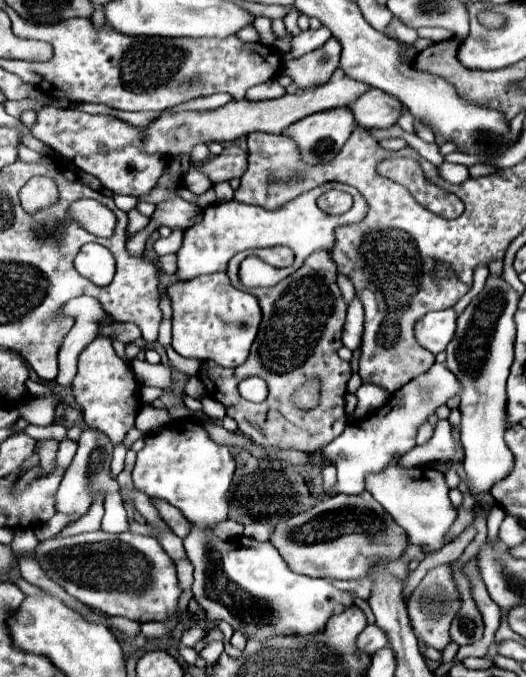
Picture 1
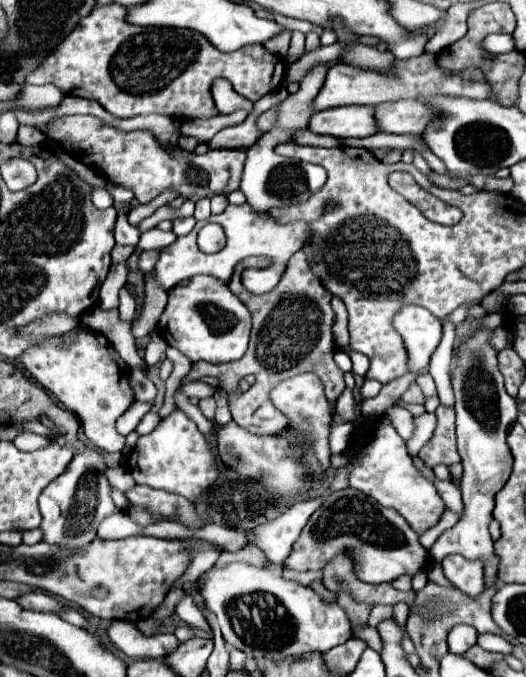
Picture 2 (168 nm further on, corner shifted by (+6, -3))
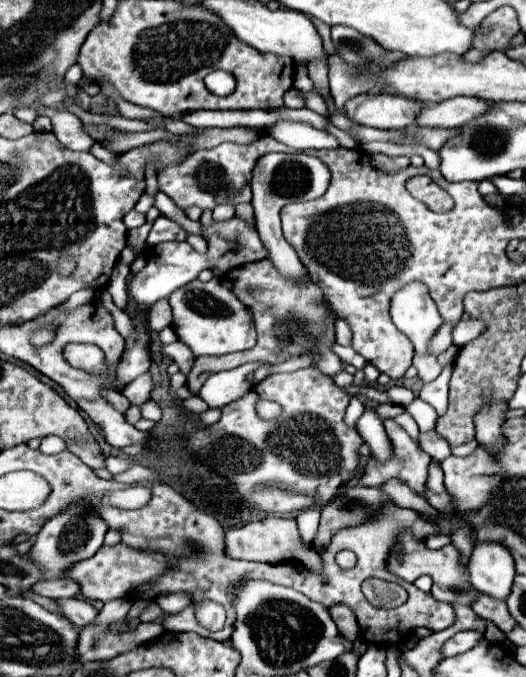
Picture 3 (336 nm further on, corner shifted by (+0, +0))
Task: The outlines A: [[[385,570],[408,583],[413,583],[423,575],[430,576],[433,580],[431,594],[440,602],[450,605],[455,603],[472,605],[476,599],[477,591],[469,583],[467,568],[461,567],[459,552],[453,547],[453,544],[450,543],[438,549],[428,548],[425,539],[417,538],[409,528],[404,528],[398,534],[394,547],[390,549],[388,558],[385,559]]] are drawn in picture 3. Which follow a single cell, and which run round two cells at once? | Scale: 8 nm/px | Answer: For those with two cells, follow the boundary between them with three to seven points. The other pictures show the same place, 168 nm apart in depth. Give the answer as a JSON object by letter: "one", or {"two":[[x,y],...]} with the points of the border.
{"A":"one"}

